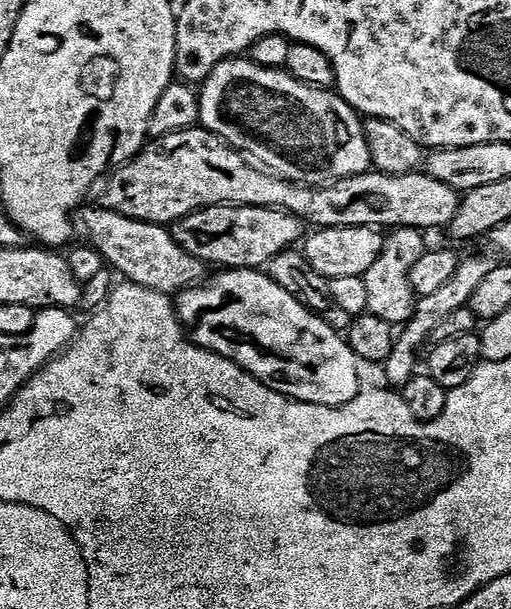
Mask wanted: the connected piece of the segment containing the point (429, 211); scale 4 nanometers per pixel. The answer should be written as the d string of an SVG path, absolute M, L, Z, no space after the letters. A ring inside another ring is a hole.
M189 128L151 139L125 164L115 167L96 185L97 207L111 208L133 220L169 226L188 214L218 204L247 204L253 208L278 208L299 216L318 228L449 229L460 203L460 194L425 171L388 176L371 170L325 186L289 184L247 160L242 153L212 136L207 128Z

